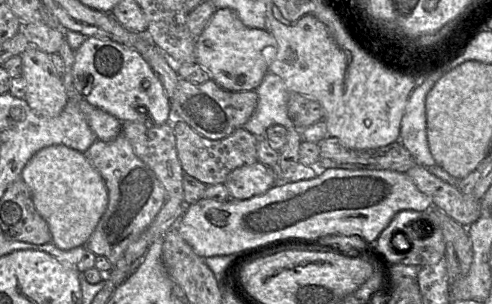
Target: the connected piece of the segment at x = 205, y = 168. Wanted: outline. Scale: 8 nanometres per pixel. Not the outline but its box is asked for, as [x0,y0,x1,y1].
[174,120,258,186]

